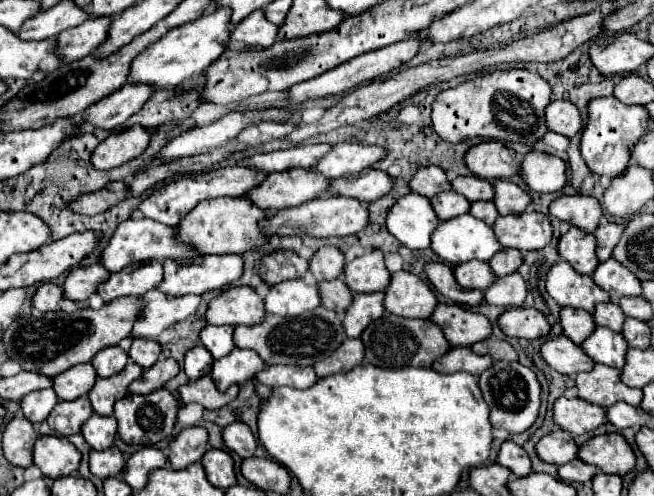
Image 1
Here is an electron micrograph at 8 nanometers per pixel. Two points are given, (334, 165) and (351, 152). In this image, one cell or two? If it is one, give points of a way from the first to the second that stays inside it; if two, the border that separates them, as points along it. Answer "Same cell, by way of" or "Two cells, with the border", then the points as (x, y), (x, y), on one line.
Same cell, by way of (344, 162)

